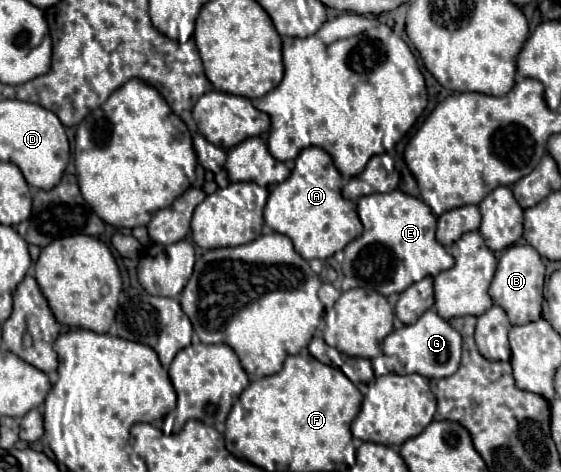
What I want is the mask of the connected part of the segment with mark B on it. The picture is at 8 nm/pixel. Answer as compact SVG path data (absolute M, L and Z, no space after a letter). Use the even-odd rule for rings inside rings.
M512 245L508 247L496 267L490 297L498 307L502 307L512 325L526 325L534 319L540 319L542 313L542 289L544 289L544 261L530 245Z

